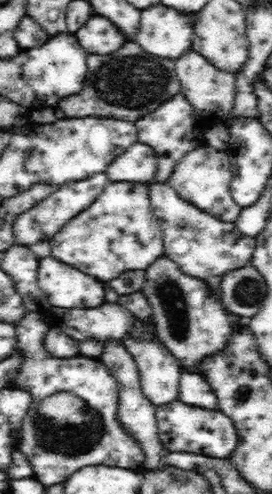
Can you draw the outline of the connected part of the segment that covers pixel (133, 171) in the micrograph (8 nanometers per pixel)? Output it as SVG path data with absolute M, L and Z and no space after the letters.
M134 144L118 155L105 170L109 182L150 183L157 172L157 152L146 144Z

